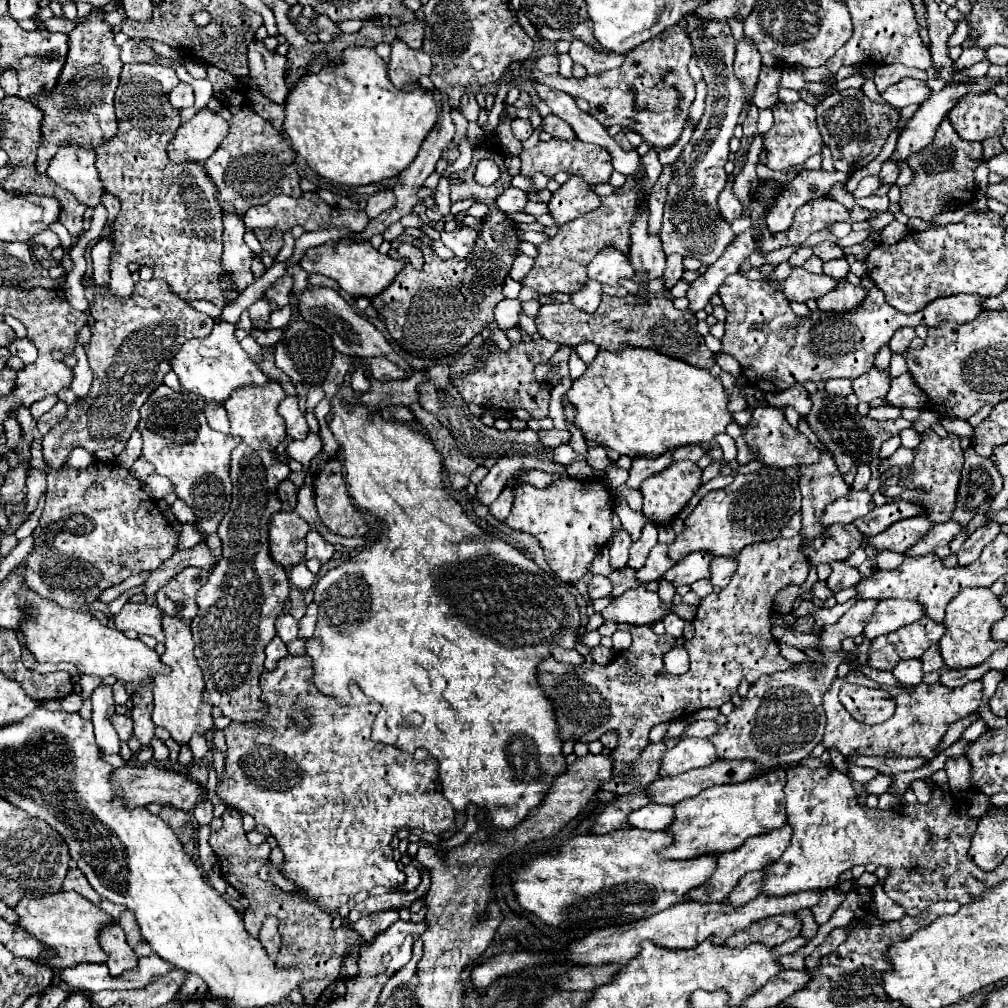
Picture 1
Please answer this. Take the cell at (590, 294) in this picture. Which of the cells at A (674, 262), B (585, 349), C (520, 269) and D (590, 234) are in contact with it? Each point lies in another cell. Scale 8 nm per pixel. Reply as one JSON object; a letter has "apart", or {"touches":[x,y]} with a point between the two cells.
{"A":"apart","B":"apart","C":"apart","D":{"touches":[580,289]}}

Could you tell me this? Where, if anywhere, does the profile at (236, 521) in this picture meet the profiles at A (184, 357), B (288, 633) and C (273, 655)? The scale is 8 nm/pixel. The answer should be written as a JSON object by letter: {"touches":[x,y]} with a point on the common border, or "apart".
{"A":{"touches":[244,387]},"B":{"touches":[275,620]},"C":{"touches":[264,651]}}

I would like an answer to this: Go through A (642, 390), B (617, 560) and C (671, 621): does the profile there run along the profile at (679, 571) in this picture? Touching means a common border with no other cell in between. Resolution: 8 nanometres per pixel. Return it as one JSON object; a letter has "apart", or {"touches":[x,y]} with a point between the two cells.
{"A":"apart","B":"apart","C":"apart"}

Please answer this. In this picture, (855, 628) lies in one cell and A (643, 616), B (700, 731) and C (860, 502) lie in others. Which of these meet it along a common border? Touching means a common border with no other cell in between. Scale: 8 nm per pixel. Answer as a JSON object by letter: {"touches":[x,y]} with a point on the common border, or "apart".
{"A":"apart","B":{"touches":[715,731]},"C":"apart"}

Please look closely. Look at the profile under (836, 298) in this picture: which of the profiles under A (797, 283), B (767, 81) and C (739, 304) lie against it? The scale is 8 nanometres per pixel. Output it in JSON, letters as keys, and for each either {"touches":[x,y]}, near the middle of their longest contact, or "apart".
{"A":{"touches":[828,291]},"B":"apart","C":{"touches":[844,311]}}

